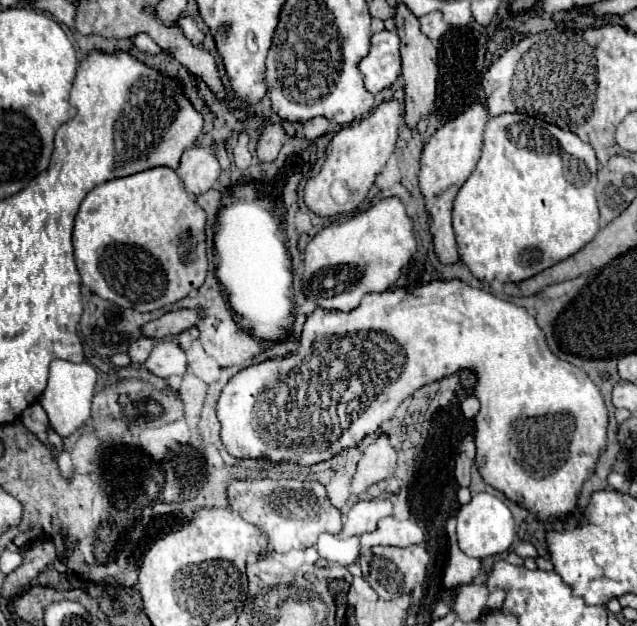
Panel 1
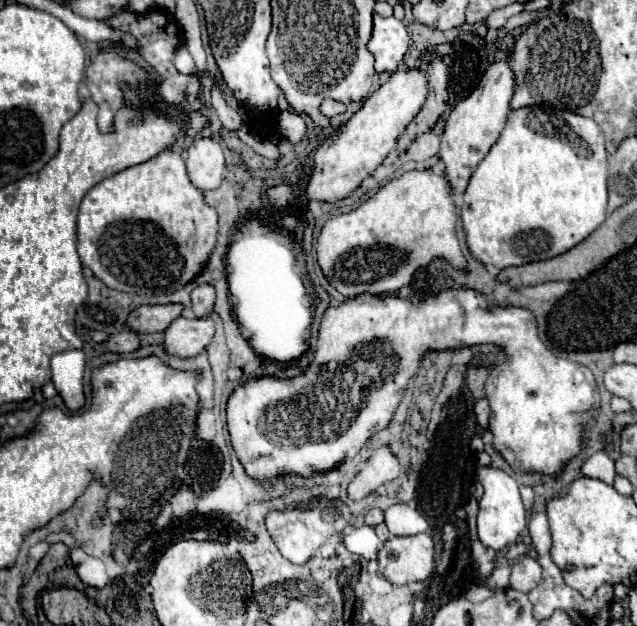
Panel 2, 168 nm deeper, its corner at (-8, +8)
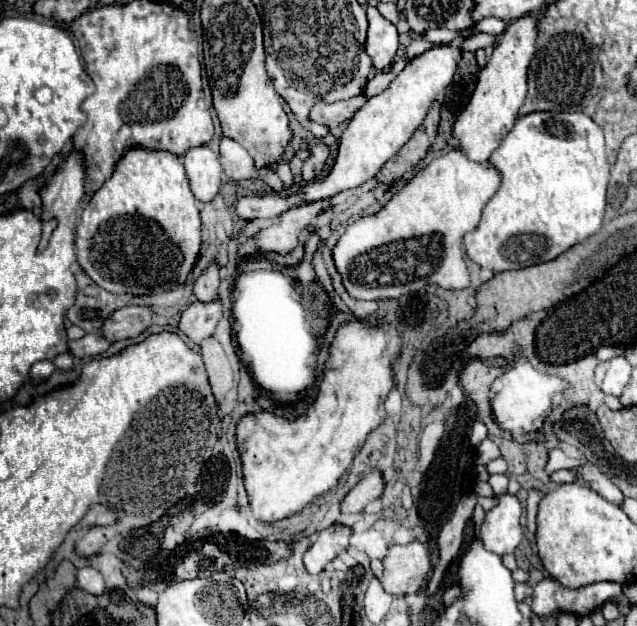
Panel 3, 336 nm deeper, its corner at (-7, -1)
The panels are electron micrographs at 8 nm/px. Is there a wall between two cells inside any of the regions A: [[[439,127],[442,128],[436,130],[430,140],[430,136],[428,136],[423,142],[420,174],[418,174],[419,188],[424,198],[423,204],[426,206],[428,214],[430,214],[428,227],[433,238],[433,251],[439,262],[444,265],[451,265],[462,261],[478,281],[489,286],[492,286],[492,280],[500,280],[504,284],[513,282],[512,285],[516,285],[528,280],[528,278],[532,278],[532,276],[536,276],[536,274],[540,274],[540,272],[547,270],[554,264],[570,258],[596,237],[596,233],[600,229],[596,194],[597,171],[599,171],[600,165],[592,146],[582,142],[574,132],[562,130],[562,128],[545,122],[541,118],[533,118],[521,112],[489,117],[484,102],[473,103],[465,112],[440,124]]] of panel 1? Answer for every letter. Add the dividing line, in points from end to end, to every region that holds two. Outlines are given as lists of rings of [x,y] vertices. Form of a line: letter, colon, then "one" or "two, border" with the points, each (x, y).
A: two, border (489, 117), (483, 129), (481, 150), (475, 167), (452, 202), (451, 223), (460, 261)

